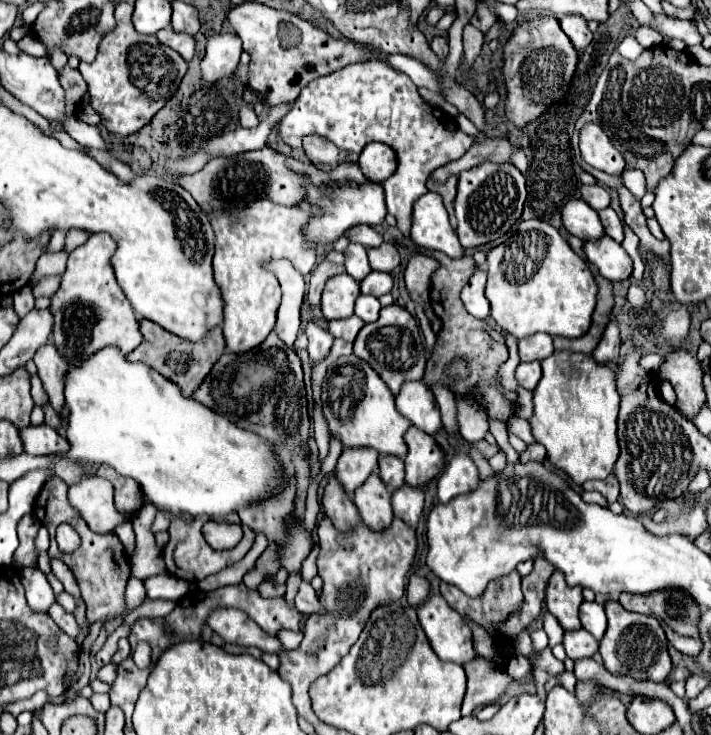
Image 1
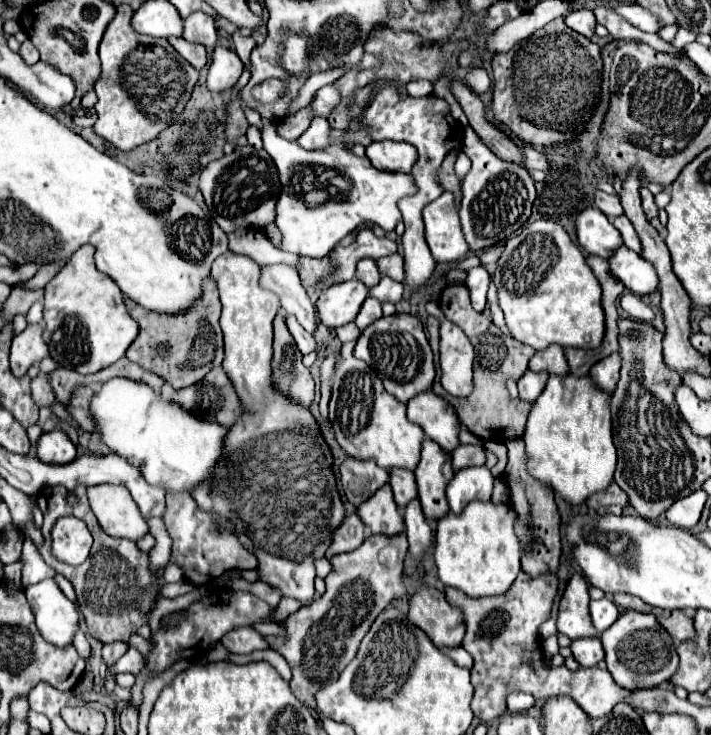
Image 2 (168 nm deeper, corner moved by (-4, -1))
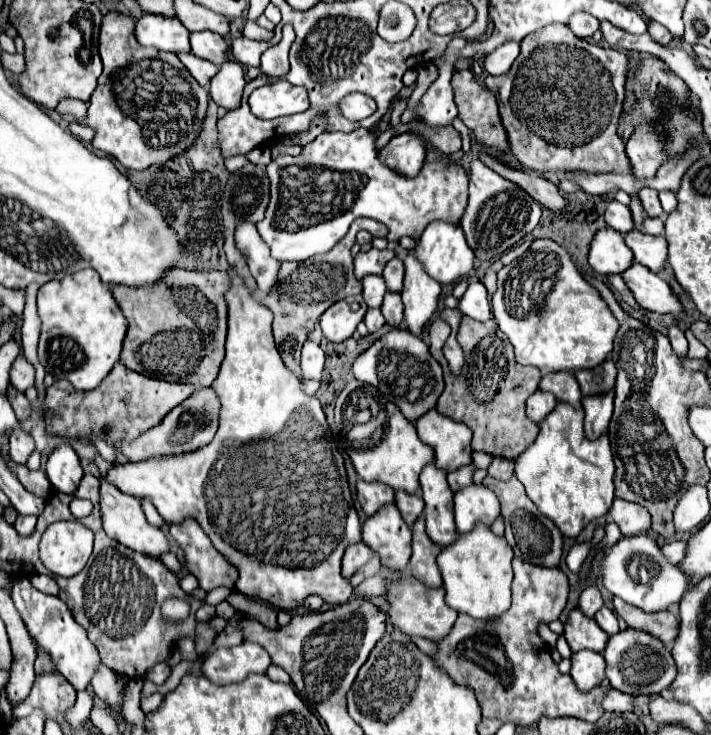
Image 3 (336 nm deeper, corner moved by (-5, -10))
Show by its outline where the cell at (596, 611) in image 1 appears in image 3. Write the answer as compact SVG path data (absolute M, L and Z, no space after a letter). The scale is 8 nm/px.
M603 606L597 614L595 614L597 624L607 632L607 634L617 634L619 632L619 624L617 624L617 616L613 610L609 610L607 606Z

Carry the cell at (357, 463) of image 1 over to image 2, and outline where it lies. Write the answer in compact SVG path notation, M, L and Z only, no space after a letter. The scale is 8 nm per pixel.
M346 457L346 461L340 465L340 481L346 499L358 507L372 497L376 489L388 483L388 471L378 467L374 459L358 461L354 457Z

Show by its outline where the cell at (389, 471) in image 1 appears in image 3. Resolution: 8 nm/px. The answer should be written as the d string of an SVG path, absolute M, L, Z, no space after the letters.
M397 490L395 494L395 506L399 508L403 520L413 526L413 522L423 514L423 508L425 508L425 502L419 494L407 494L403 490Z

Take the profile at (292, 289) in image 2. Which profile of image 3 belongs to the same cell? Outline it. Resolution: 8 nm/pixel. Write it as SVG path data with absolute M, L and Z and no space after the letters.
M239 222L239 226L235 226L235 246L245 254L247 266L257 280L259 292L267 294L277 284L279 262L269 256L269 246L263 242L251 222Z

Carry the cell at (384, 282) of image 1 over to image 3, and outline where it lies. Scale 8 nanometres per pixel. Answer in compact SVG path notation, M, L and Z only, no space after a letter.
M387 292L385 294L385 300L383 300L383 306L381 306L381 312L385 316L385 322L391 328L397 328L403 322L403 302L401 302L401 294Z

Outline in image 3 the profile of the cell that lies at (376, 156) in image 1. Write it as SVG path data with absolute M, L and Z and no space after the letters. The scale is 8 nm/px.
M397 134L395 138L391 138L391 142L381 150L381 160L393 170L397 170L399 174L405 176L415 176L419 174L427 150L423 146L423 138L419 138L419 134Z

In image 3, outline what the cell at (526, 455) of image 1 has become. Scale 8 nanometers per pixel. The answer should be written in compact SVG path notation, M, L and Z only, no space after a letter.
M485 478L483 486L493 490L501 502L501 516L505 522L505 540L513 548L515 556L537 566L559 566L561 554L563 554L563 536L555 528L555 524L533 506L533 502L527 498L523 490L523 484L517 478L511 478L507 482Z

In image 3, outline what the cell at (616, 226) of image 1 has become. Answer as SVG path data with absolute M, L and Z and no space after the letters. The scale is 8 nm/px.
M631 230L629 234L625 234L625 244L633 250L637 264L647 266L655 274L665 270L665 260L668 254L665 236L651 236L639 230Z

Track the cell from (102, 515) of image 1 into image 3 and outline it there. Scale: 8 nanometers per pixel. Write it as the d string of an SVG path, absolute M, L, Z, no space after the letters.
M101 482L101 518L103 518L103 528L107 532L109 538L121 542L123 546L135 550L135 552L143 552L151 558L159 558L161 554L169 552L169 540L163 534L163 530L151 526L141 510L141 504L135 496L123 494L121 490L117 490L115 486L111 486L109 482Z

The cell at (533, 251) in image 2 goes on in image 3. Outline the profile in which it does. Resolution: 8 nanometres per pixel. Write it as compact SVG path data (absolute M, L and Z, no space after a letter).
M537 238L531 248L497 272L497 292L491 298L497 326L515 348L515 360L535 366L541 374L595 368L613 350L619 322L599 292L581 276L571 254L549 238Z

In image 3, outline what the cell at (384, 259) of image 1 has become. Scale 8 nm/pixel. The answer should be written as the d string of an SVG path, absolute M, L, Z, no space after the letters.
M393 258L385 266L383 280L385 280L385 284L391 292L401 292L403 290L403 274L405 274L405 268L403 268L403 262L399 258Z

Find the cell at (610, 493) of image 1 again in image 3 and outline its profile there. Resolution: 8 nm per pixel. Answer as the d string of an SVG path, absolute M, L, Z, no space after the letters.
M615 498L613 508L609 510L607 516L591 522L579 536L577 542L591 542L593 540L593 530L597 526L605 526L609 522L615 522L621 528L623 536L635 536L635 534L645 534L651 528L651 516L645 506L637 506L635 502L619 500Z

